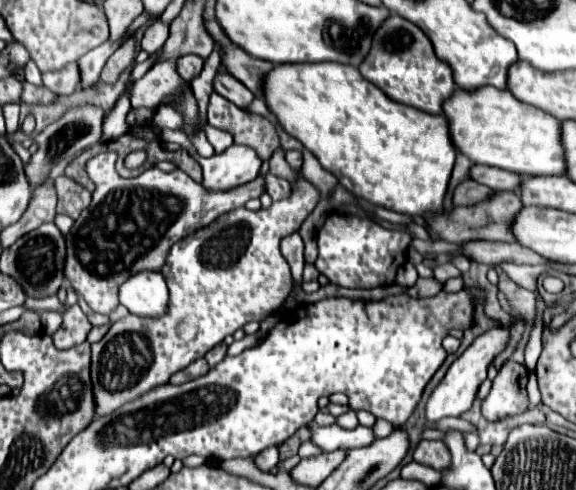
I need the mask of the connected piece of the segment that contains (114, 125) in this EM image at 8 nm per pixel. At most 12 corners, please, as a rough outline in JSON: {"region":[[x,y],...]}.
{"region":[[132,83],[114,109],[102,119],[98,143],[114,141],[126,133]]}

